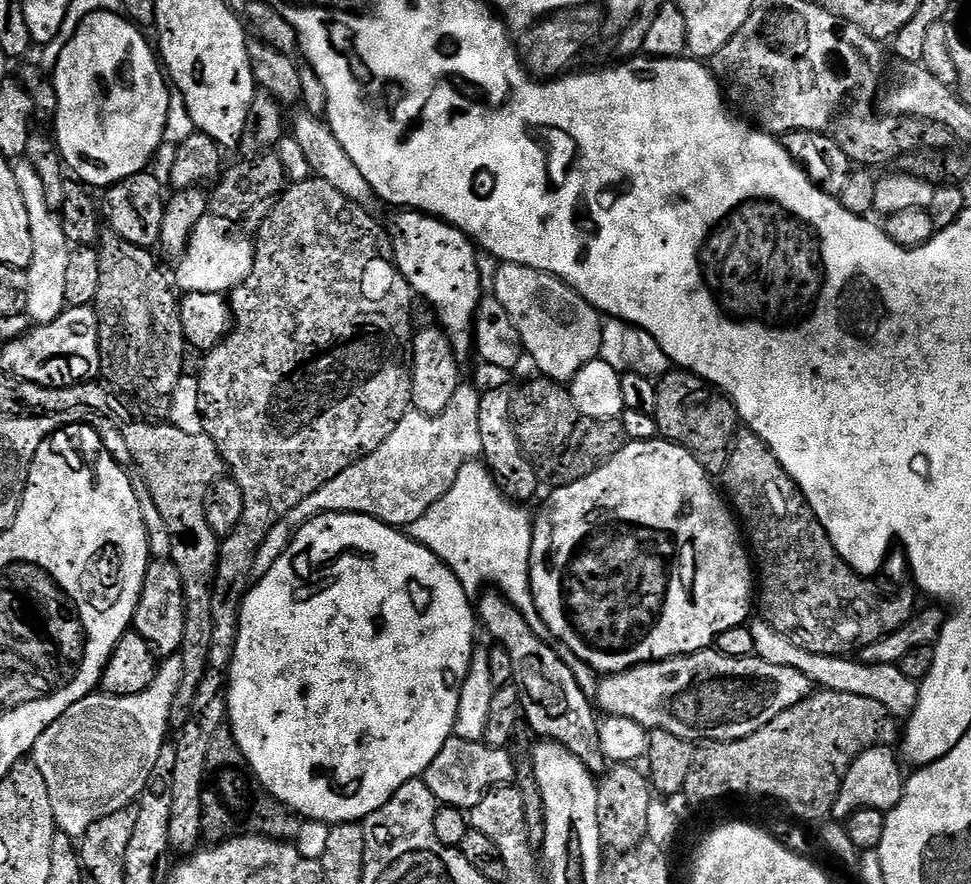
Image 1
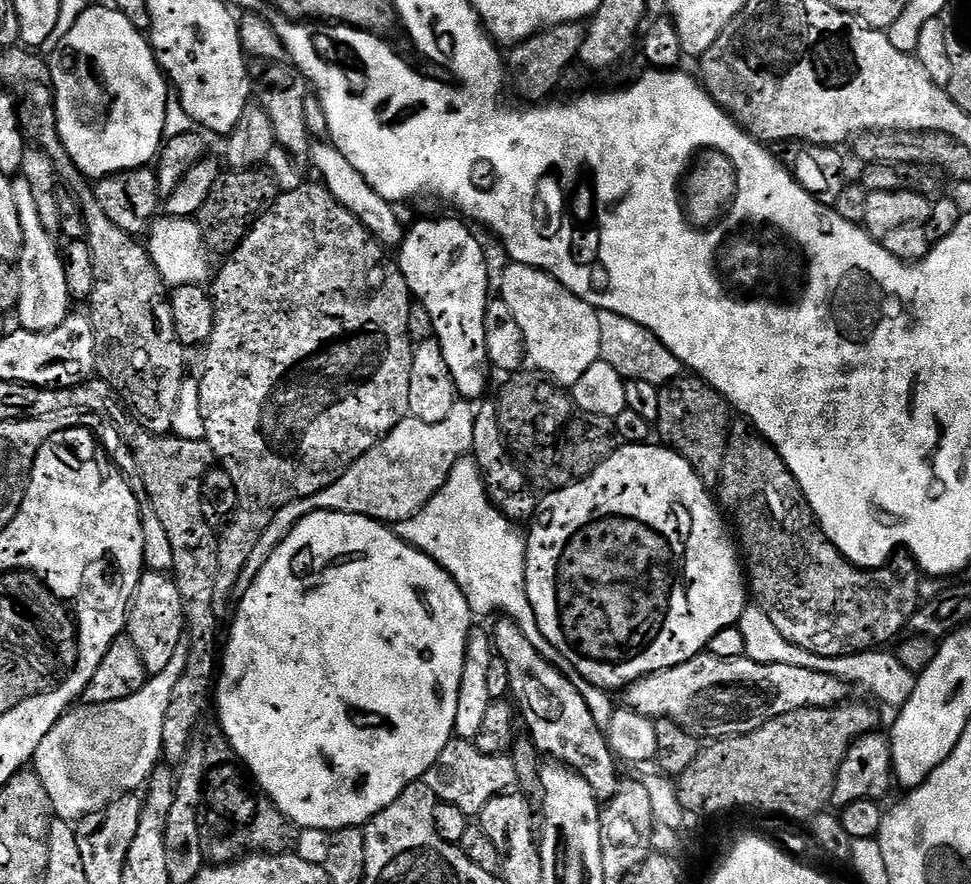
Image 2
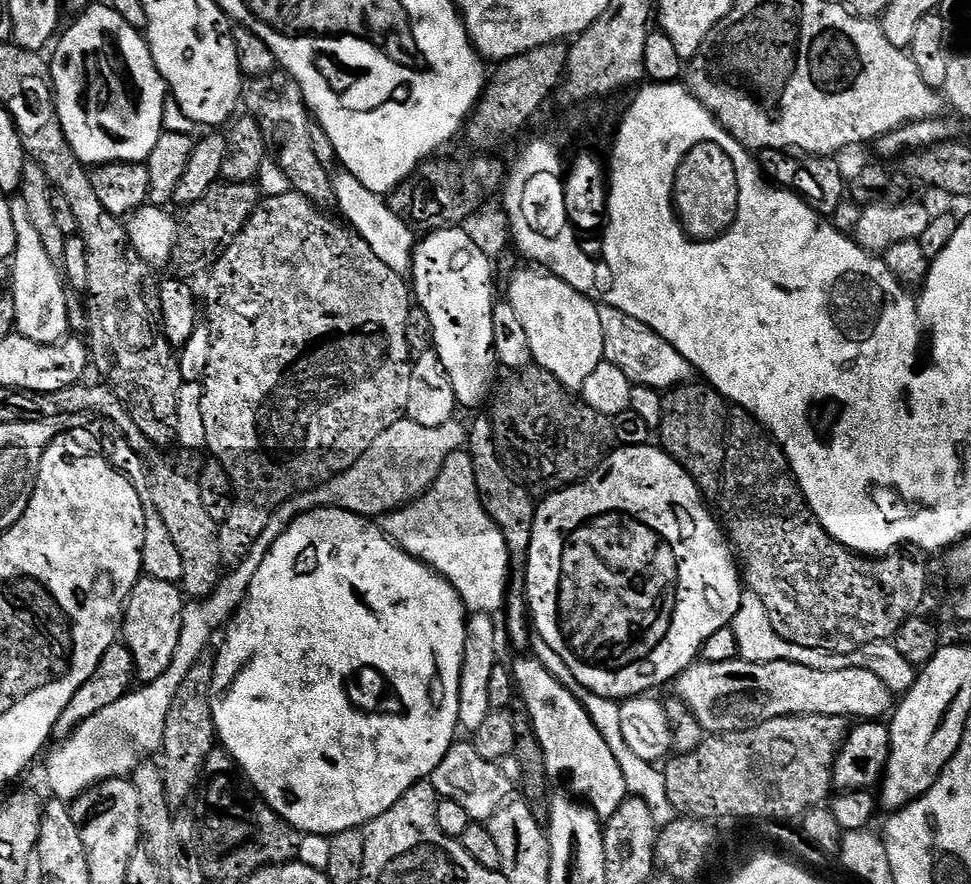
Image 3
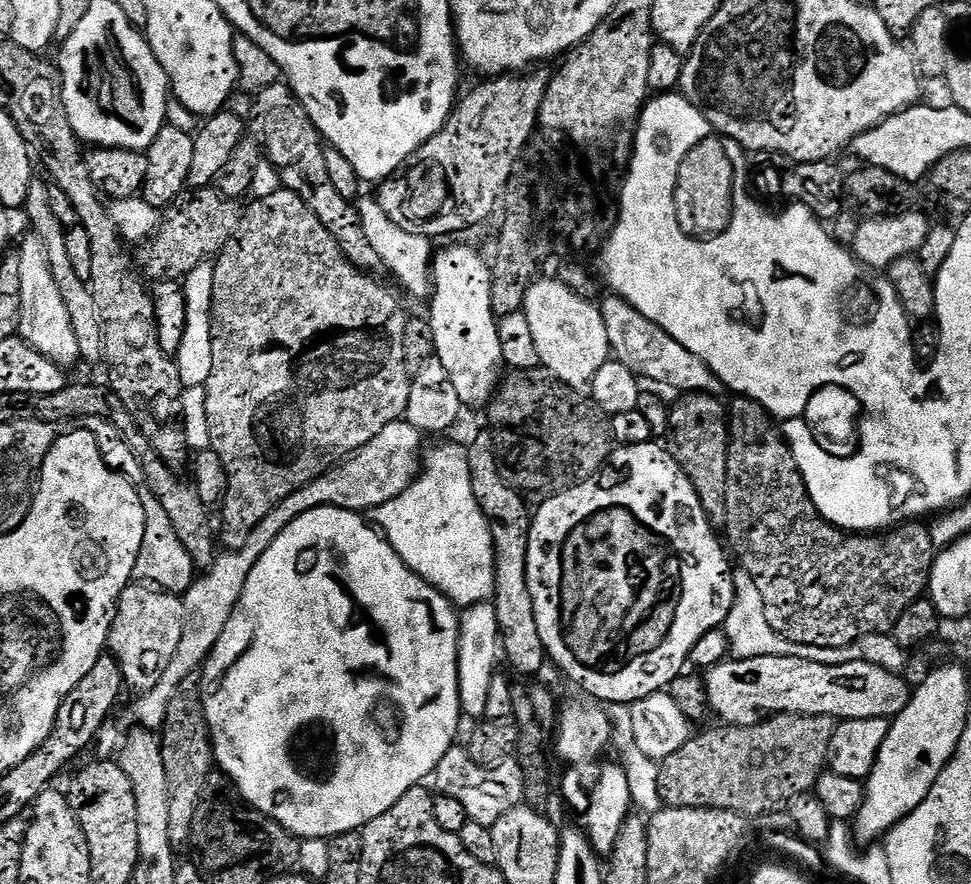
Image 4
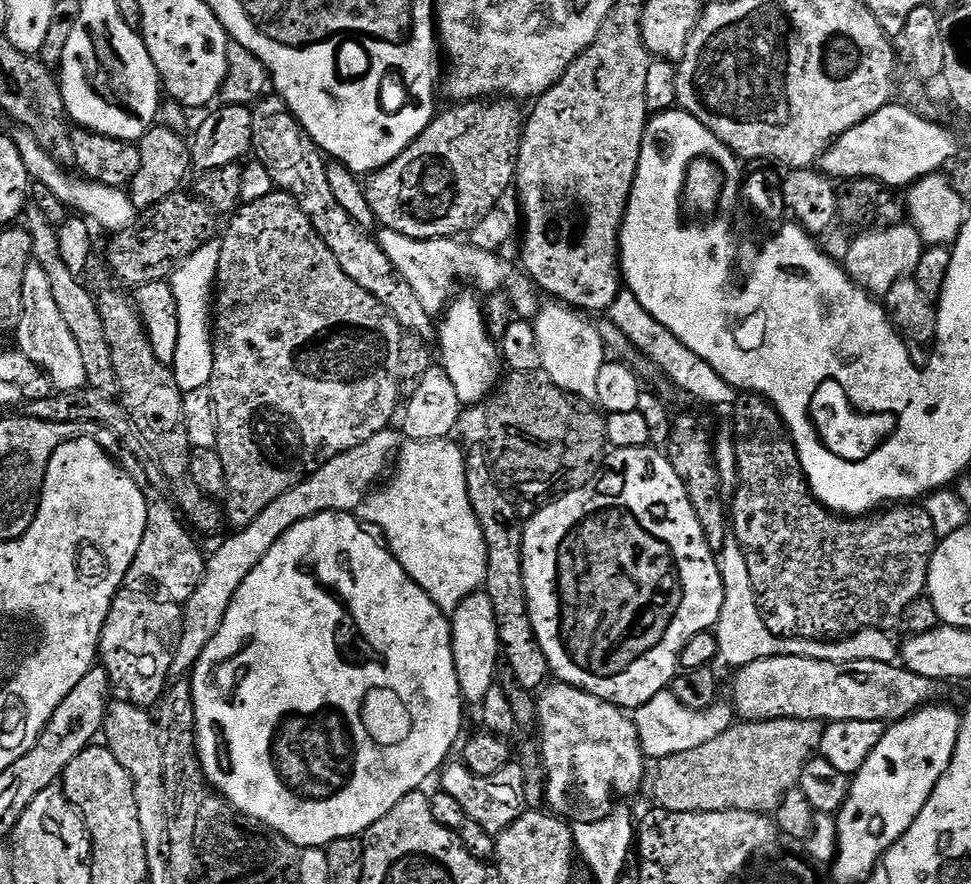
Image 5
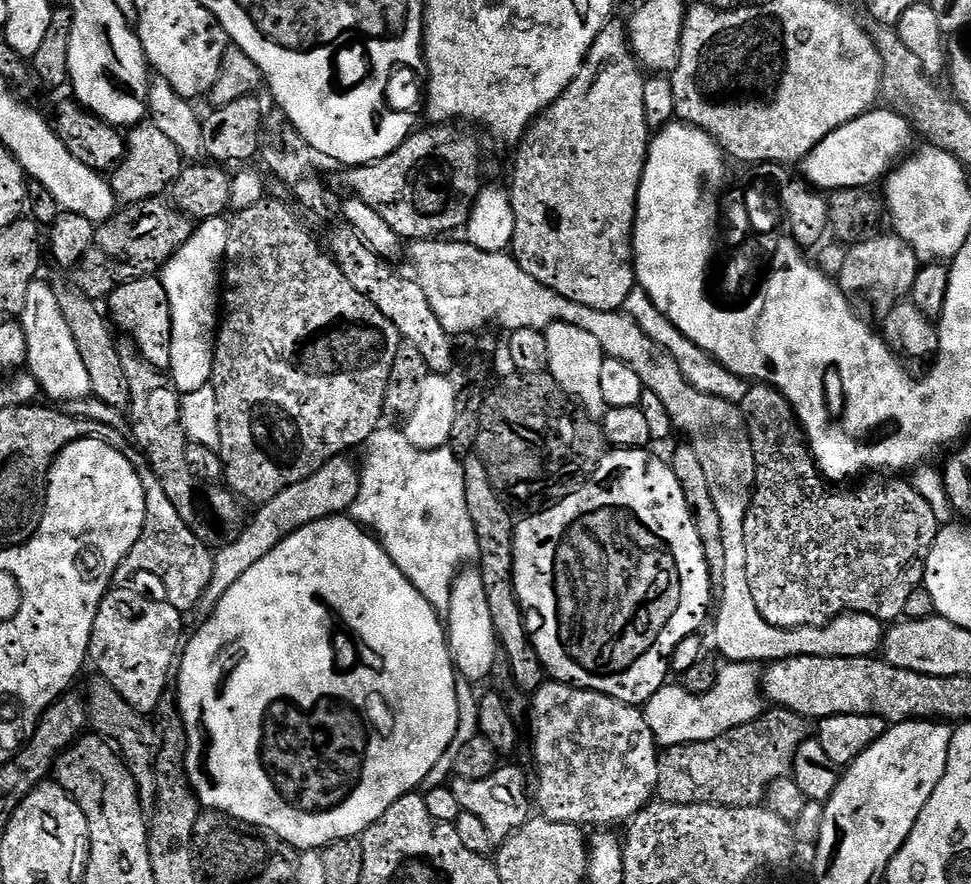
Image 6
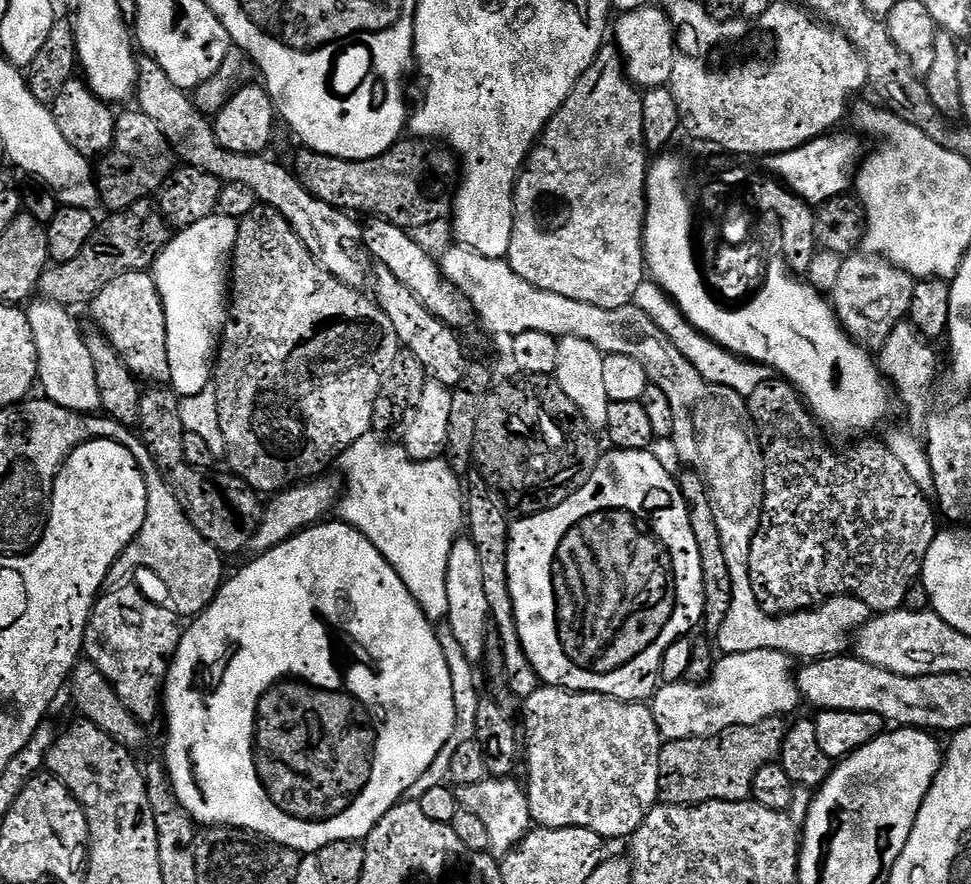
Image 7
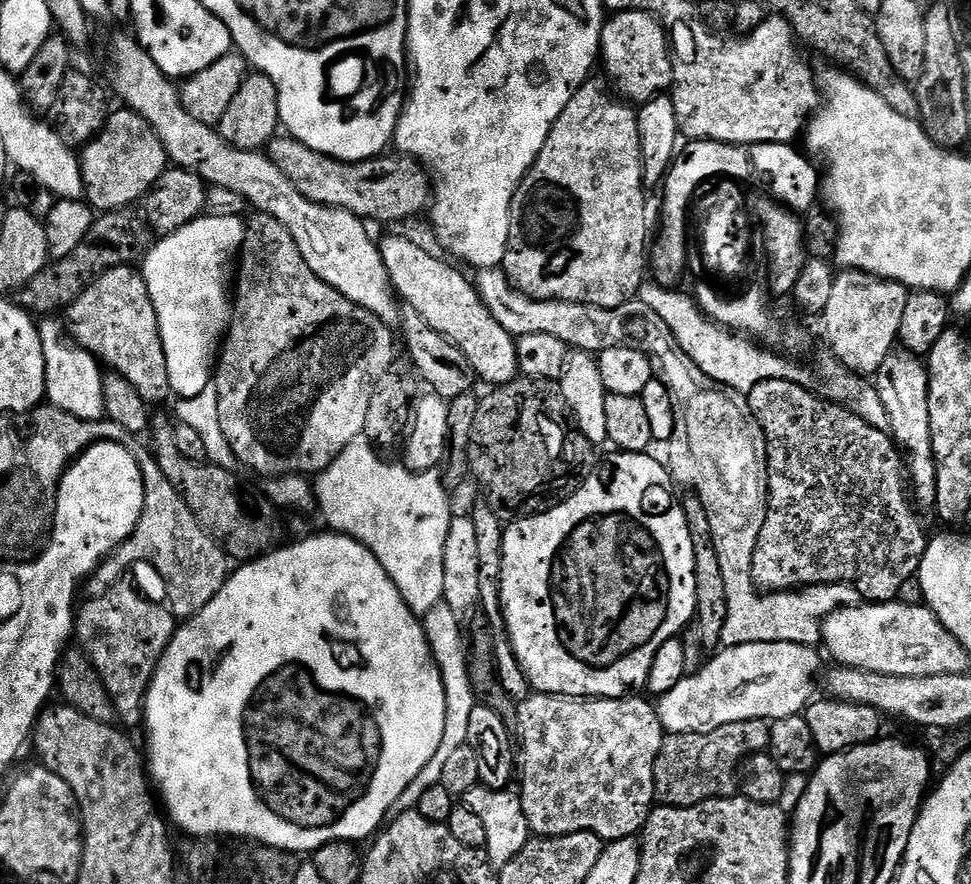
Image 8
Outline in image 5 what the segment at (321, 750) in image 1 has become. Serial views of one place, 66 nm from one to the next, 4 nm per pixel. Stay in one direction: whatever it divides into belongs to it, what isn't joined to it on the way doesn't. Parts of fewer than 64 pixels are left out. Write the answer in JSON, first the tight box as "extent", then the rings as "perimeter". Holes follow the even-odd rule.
{"extent":[190,512,466,850],"perimeter":[[[323,512],[314,518],[306,518],[302,522],[298,522],[298,526],[290,526],[290,530],[286,530],[286,534],[282,534],[282,538],[278,538],[278,542],[274,546],[270,546],[270,554],[266,554],[266,558],[262,558],[262,562],[258,562],[258,566],[254,566],[254,570],[250,570],[250,578],[246,578],[246,582],[242,582],[242,586],[238,586],[238,594],[234,594],[234,598],[230,602],[230,610],[226,610],[226,618],[222,618],[222,626],[218,626],[218,634],[214,634],[214,638],[210,638],[210,646],[206,646],[206,650],[202,650],[196,667],[190,673],[190,683],[194,694],[196,749],[200,755],[200,765],[204,771],[204,779],[229,804],[234,805],[240,812],[245,812],[246,815],[252,816],[258,822],[274,829],[300,850],[324,848],[329,844],[333,844],[338,838],[346,838],[347,836],[359,837],[367,832],[370,826],[374,826],[374,822],[378,822],[378,818],[382,818],[387,812],[394,810],[394,806],[398,802],[402,802],[402,798],[406,798],[406,794],[423,789],[425,787],[424,783],[432,775],[433,779],[451,757],[448,755],[451,754],[456,739],[458,739],[457,744],[461,739],[460,727],[464,724],[464,708],[466,709],[465,701],[460,694],[458,674],[454,666],[452,625],[449,617],[433,602],[430,594],[426,594],[426,590],[422,590],[422,586],[415,584],[410,578],[410,574],[406,574],[406,570],[402,570],[402,566],[392,557],[387,547],[355,515],[347,512]]]}

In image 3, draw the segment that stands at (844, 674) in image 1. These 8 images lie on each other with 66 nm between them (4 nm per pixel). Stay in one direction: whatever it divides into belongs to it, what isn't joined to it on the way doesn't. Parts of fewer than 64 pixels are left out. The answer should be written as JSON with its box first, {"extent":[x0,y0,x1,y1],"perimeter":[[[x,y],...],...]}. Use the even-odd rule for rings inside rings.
{"extent":[731,591,918,694],"perimeter":[[[745,591],[740,598],[738,614],[732,619],[731,628],[734,630],[734,638],[738,638],[739,659],[755,664],[765,664],[766,662],[794,662],[798,666],[810,666],[814,670],[850,670],[851,668],[861,668],[870,670],[886,682],[886,686],[894,694],[909,692],[914,686],[918,670],[898,650],[887,640],[870,642],[853,652],[846,654],[836,654],[817,648],[807,648],[798,646],[794,642],[786,642],[774,630],[770,622],[770,614],[766,614],[766,606],[762,606],[762,598],[758,594]]]}

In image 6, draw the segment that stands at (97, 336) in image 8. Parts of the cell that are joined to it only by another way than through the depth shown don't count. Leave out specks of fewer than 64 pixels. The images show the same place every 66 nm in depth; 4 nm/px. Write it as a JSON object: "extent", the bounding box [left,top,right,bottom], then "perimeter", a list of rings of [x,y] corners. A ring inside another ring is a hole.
{"extent":[107,275,172,373],"perimeter":[[[159,275],[138,278],[134,282],[126,282],[112,291],[111,296],[107,297],[107,311],[114,321],[115,327],[125,332],[127,339],[135,344],[140,356],[150,366],[154,366],[159,372],[167,373],[170,369],[170,348],[172,346],[172,315],[170,314],[170,298],[166,298],[166,286]]]}

